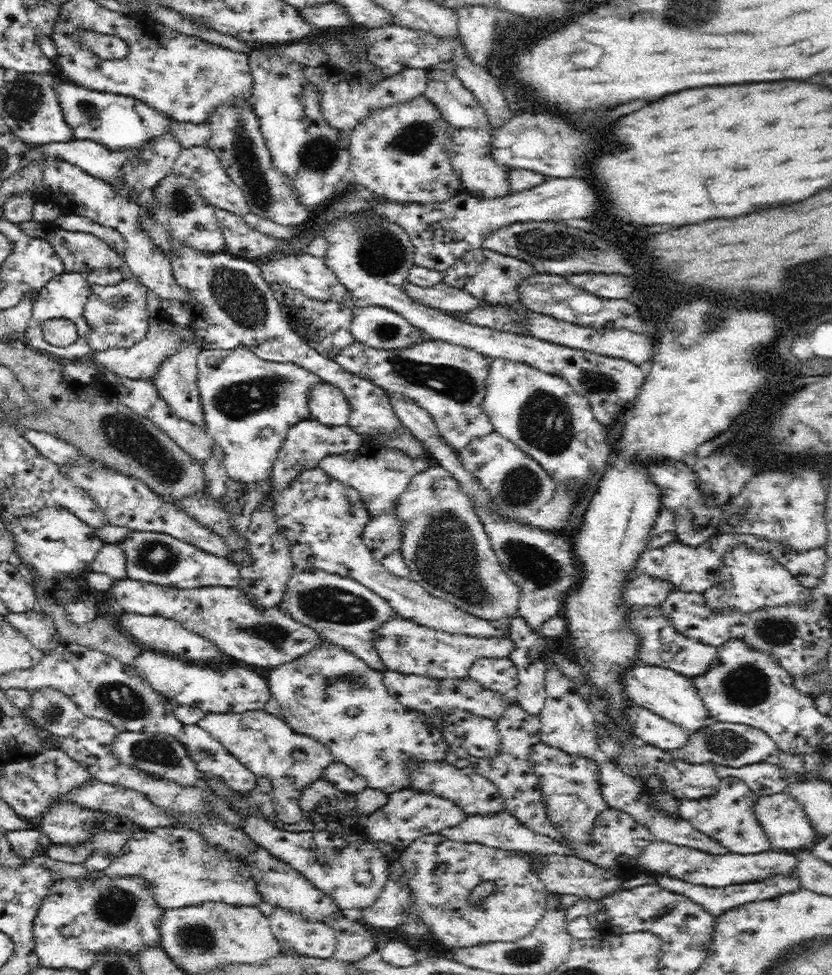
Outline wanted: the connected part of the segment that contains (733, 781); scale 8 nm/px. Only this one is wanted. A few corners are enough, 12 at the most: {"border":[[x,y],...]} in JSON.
{"border":[[725,776],[682,819],[732,853],[771,850],[759,794]]}

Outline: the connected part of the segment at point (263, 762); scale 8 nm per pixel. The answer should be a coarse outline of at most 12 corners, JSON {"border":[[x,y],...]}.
{"border":[[264,709],[199,725],[270,780],[278,821],[302,820],[330,749]]}

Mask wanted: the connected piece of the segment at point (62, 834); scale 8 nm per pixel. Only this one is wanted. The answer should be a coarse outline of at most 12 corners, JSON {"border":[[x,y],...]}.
{"border":[[59,797],[36,826],[56,844],[76,844],[96,832],[97,818]]}

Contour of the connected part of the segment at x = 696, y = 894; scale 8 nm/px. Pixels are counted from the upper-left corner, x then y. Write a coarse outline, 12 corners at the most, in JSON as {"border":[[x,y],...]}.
{"border":[[660,875],[658,885],[713,917],[794,890],[797,877],[705,887]]}

